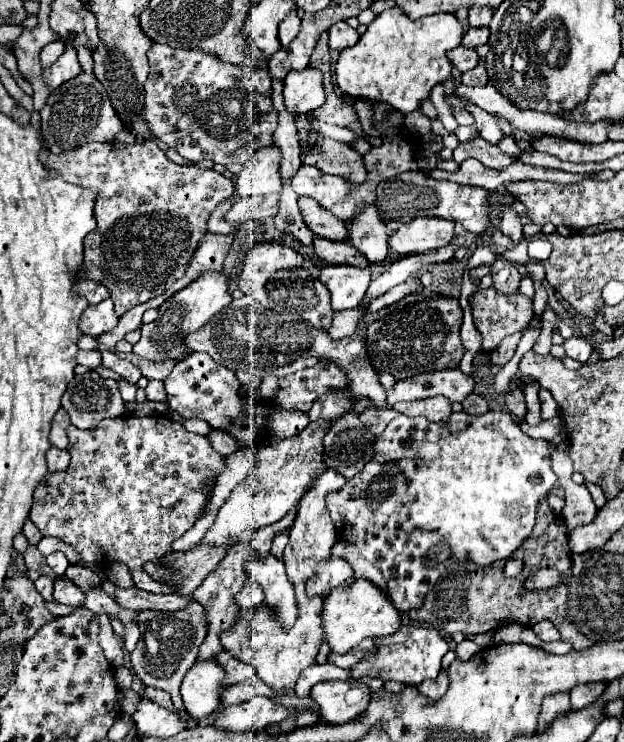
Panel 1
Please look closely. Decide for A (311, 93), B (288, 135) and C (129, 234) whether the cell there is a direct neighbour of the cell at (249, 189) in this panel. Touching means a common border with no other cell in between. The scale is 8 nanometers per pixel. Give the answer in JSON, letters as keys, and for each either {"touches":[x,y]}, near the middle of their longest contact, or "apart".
{"A":"apart","B":{"touches":[279,161]},"C":{"touches":[234,187]}}

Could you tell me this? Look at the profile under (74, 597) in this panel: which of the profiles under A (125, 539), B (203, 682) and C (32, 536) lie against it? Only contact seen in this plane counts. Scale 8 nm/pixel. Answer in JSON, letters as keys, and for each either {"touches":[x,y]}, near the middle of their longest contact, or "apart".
{"A":"apart","B":"apart","C":"apart"}

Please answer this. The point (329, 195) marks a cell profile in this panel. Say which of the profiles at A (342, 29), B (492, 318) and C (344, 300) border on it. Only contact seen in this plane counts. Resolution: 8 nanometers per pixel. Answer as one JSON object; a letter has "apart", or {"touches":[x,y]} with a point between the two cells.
{"A":"apart","B":"apart","C":"apart"}

